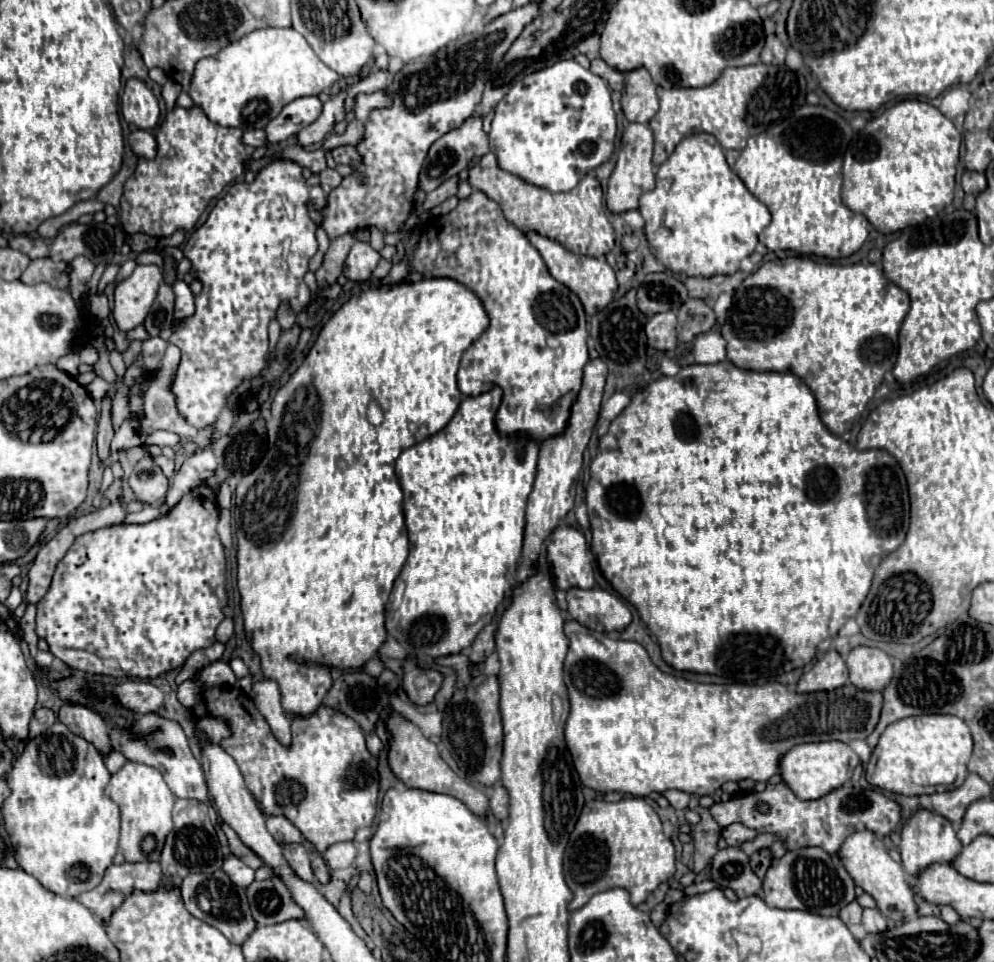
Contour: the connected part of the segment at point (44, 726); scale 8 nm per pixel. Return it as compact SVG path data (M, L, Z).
M49 709L35 711L35 719L31 721L31 727L29 727L29 739L35 739L39 733L47 731L53 723L55 723L53 711L49 711Z

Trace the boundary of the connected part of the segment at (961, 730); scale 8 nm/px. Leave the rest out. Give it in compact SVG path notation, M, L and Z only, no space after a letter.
M919 715L891 723L873 751L865 769L873 787L913 795L919 787L959 787L967 777L973 741L967 723L955 715Z

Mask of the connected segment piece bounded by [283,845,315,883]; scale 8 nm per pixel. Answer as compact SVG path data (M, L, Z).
M287 845L283 847L283 855L287 859L287 863L291 865L291 869L305 881L315 883L315 875L313 869L309 865L309 853L305 851L303 845Z

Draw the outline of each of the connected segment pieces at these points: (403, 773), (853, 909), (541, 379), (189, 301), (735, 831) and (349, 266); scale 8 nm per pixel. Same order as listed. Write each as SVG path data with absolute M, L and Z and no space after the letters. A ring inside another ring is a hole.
M389 713L389 717L387 717L387 731L389 731L389 735L391 735L391 747L389 747L389 753L387 753L389 767L391 767L391 771L393 771L407 787L453 795L453 797L461 799L475 815L479 815L479 817L485 815L487 805L489 805L487 795L485 795L481 789L477 789L477 787L473 787L471 783L467 783L465 779L461 779L459 775L455 775L455 773L451 771L451 767L441 759L437 745L431 743L431 741L421 733L421 729L419 729L415 723L411 723L409 719L405 719L401 713Z
M857 901L849 903L847 907L841 909L839 913L839 919L845 923L845 925L859 925L861 923L861 907Z
M473 191L451 213L425 225L411 263L413 271L419 271L423 277L451 277L475 291L491 319L489 329L463 353L457 373L461 393L475 397L491 391L495 385L503 389L503 401L495 417L501 435L521 435L537 443L561 435L581 389L583 367L589 361L587 317L579 297L549 275L539 251L529 243L525 233L505 219L495 201L487 199L481 191ZM565 395L569 395L569 401L561 405Z
M179 277L173 285L175 291L175 321L183 321L187 317L191 317L195 313L195 297L189 289L189 285L183 281L183 277Z
M739 823L729 825L725 831L721 831L721 835L725 837L727 845L735 845L735 847L739 847L745 841L753 841L757 837L755 829L747 829L745 825L739 825Z
M357 241L349 255L347 255L347 261L345 261L345 269L343 273L351 279L351 281L365 281L371 277L373 269L377 267L379 263L379 253L369 245L369 243L363 243L363 241Z

